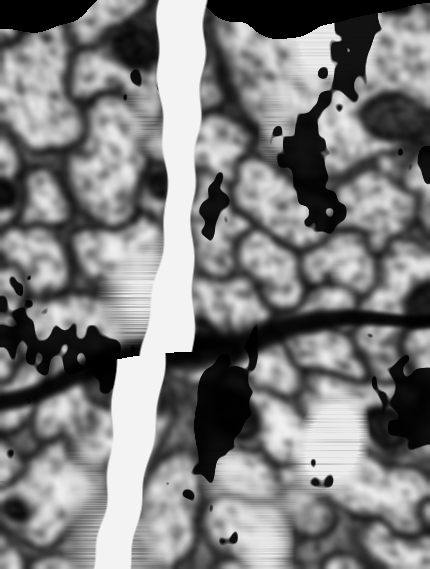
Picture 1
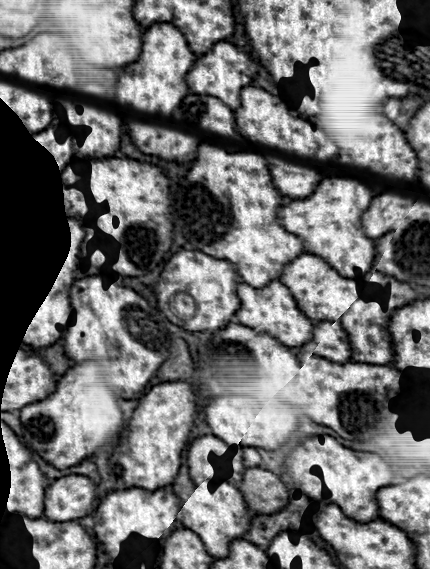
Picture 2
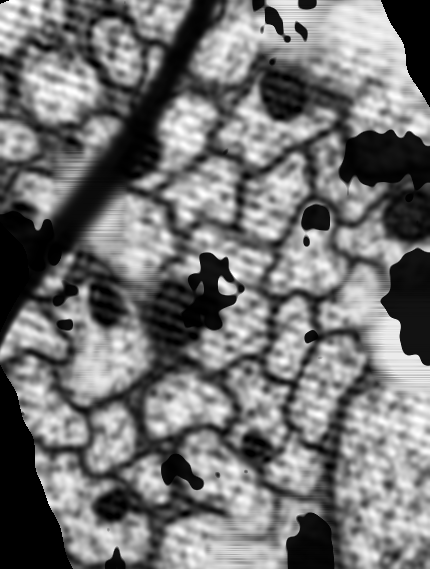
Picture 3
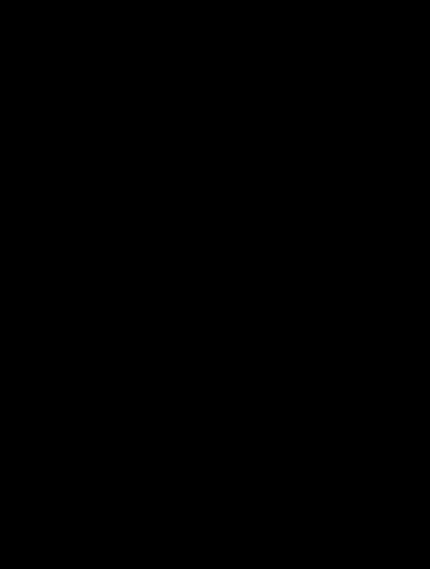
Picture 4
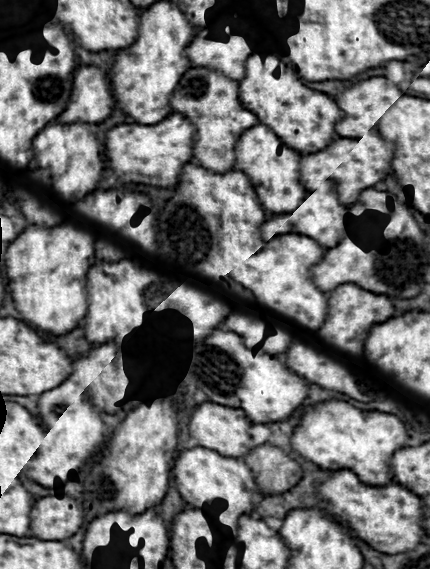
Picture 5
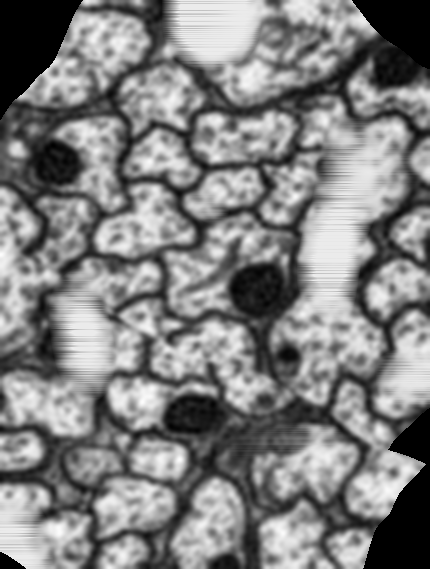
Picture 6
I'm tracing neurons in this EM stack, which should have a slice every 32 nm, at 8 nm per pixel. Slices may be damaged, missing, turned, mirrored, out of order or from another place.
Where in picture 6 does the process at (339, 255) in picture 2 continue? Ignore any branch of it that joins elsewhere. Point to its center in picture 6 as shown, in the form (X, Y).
(153, 221)

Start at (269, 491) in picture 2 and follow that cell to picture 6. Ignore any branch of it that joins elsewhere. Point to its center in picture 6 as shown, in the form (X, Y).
(85, 467)

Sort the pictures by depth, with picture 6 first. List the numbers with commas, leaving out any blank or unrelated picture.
6, 5, 1, 3, 2

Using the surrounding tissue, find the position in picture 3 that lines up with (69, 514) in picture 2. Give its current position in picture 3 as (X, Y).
(4, 124)

